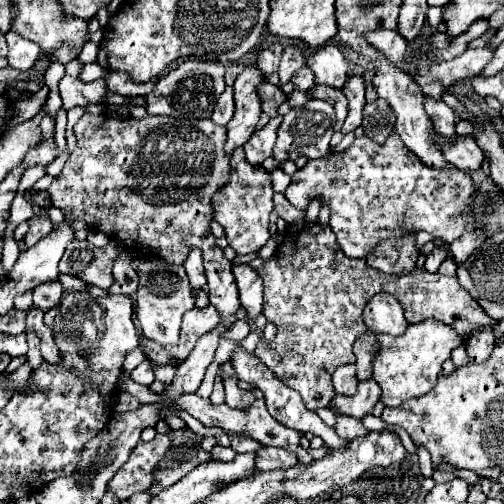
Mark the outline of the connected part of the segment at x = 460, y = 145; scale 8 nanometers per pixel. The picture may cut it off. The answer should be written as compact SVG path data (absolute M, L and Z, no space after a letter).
M438 136L440 148L444 148L446 160L456 168L468 168L478 170L484 162L484 152L478 148L478 144L470 136L458 136L454 144L444 142L442 136Z

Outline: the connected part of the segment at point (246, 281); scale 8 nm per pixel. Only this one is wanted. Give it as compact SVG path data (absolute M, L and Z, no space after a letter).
M248 264L234 266L234 276L240 290L240 304L246 310L248 322L254 322L262 312L262 280Z

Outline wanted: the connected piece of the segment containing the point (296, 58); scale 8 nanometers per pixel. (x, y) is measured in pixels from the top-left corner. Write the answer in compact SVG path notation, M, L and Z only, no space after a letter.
M288 46L282 54L282 60L280 60L280 68L278 68L278 74L280 74L280 84L286 84L292 74L296 70L300 70L304 66L304 56L302 52L296 48L296 46Z

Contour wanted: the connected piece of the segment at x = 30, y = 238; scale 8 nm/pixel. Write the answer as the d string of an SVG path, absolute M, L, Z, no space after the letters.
M34 216L34 218L30 218L30 230L28 230L26 238L24 238L24 244L26 246L34 246L38 240L46 238L50 232L52 232L50 218L46 218L46 216Z

